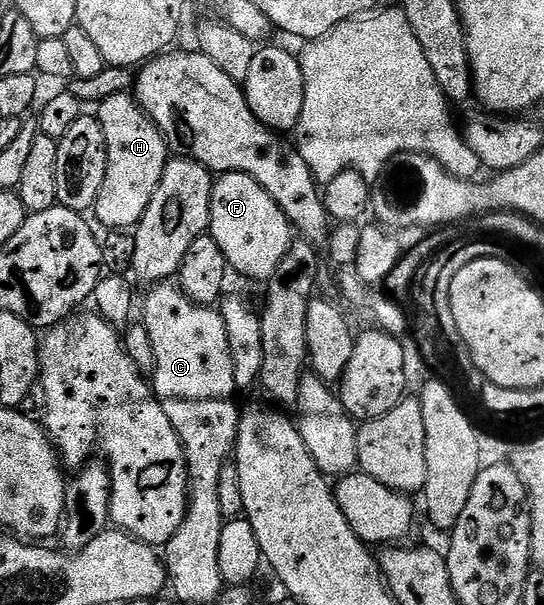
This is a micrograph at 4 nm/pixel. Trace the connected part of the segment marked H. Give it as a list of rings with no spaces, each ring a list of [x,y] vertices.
[[[131,93],[116,94],[98,103],[95,118],[102,124],[108,145],[106,180],[96,197],[95,221],[112,230],[128,230],[140,225],[142,216],[162,180],[162,172],[170,160],[164,134],[150,120]]]

